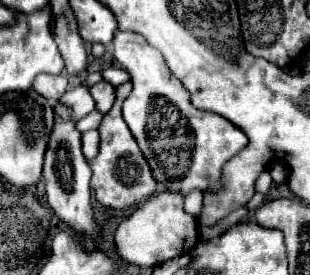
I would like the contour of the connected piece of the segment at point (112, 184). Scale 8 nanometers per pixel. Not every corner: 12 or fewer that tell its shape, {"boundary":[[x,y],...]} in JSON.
{"boundary":[[121,105],[103,117],[99,153],[89,161],[95,199],[133,207],[155,193]]}

